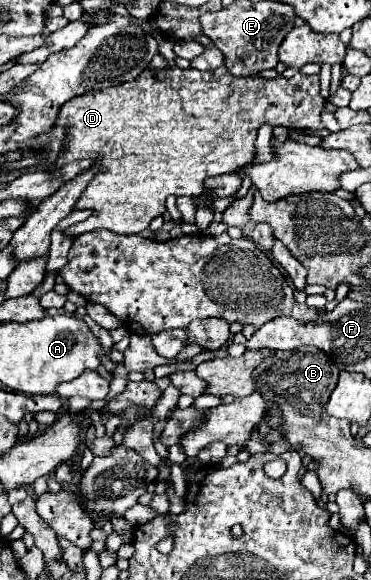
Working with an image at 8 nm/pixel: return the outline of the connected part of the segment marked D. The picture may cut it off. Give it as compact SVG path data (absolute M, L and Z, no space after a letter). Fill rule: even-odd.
M169 65L165 71L143 71L139 73L137 79L133 81L127 81L127 83L121 83L121 85L115 85L115 87L107 87L103 91L89 91L81 97L75 97L71 99L69 103L65 103L59 111L59 117L57 117L57 123L61 125L67 125L69 127L69 133L67 133L67 141L65 141L65 151L59 155L57 159L57 165L65 165L69 161L79 161L79 159L97 159L95 163L105 167L105 171L97 173L95 179L89 183L89 187L85 189L85 193L79 197L77 201L77 207L75 209L93 209L95 215L91 215L87 221L83 223L77 223L73 227L69 227L69 235L81 235L81 233L87 233L87 231L95 231L97 227L105 227L109 231L115 231L115 233L123 233L123 235L129 235L129 233L141 233L149 227L149 223L163 215L165 213L165 199L169 195L203 195L207 193L207 187L203 185L207 177L217 177L217 175L225 175L225 173L237 173L241 171L245 165L249 165L255 157L255 139L257 139L257 131L263 123L271 125L271 127L285 127L285 129L295 129L295 131L307 131L307 129L325 129L325 125L321 123L321 117L319 113L323 111L325 107L325 99L319 95L319 77L317 75L303 75L303 73L295 73L291 79L285 79L283 75L279 75L277 79L265 79L261 75L253 75L253 77L233 77L225 67L217 67L217 69L209 69L209 71L199 71L199 69L179 69L175 65Z

